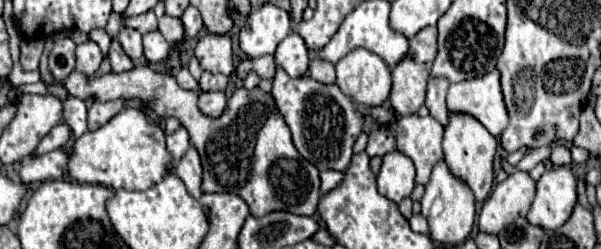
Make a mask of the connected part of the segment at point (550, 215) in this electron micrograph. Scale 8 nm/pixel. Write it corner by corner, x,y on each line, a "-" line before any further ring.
570,168
548,170
536,184
536,198
526,218
532,226
554,230
570,218
576,200
576,176

